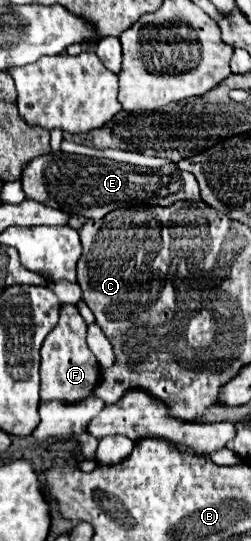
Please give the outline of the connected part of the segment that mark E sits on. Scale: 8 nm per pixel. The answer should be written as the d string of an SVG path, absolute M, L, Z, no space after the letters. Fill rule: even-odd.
M48 153L48 155L32 159L28 169L22 173L22 183L24 183L24 193L28 199L34 199L34 201L50 205L54 209L66 211L68 215L82 215L86 219L102 219L110 211L120 209L120 207L130 207L130 205L168 207L178 199L186 199L186 201L200 199L200 189L198 189L194 175L186 173L186 171L178 171L176 167L148 169L148 167L134 167L134 165L124 165L124 163L116 163L116 161L100 161L94 157L70 155L70 153L54 153L54 155Z

